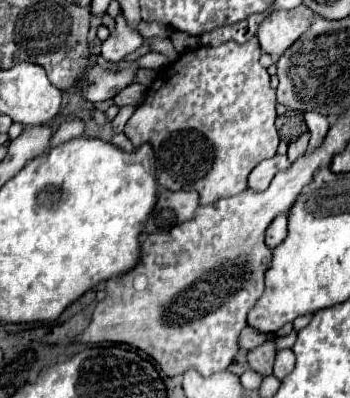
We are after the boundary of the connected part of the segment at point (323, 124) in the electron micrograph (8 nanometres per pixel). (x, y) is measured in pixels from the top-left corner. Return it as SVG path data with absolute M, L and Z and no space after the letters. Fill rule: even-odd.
M303 112L303 116L305 116L307 128L309 128L309 134L311 134L311 142L309 142L307 152L313 152L323 144L327 130L329 130L329 120L317 112Z

